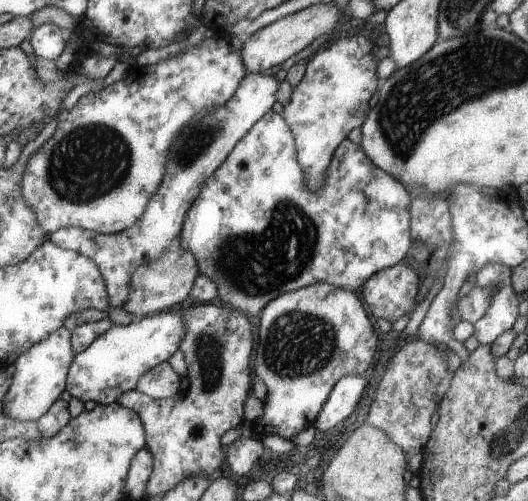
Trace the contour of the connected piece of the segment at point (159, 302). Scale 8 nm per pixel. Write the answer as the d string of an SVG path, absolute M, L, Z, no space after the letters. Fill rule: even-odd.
M179 237L176 238L162 257L140 266L131 277L131 295L123 308L134 313L137 319L156 312L170 312L172 307L190 295L196 279L198 279L199 263L195 255L186 247L182 247Z

